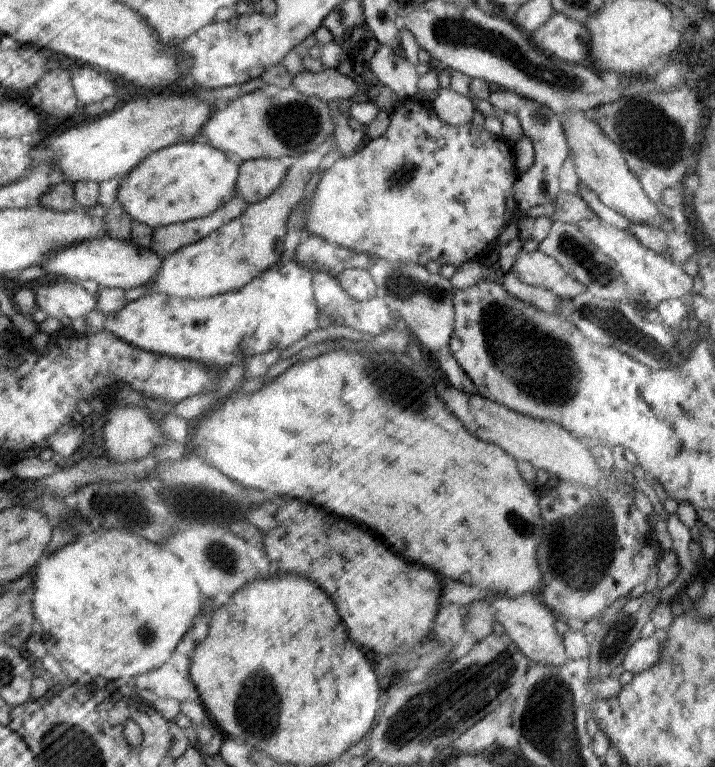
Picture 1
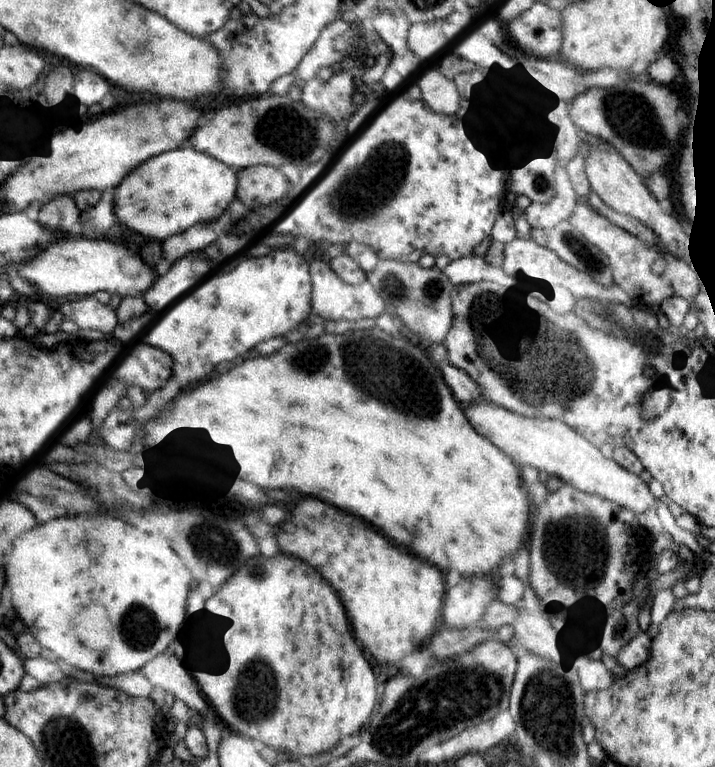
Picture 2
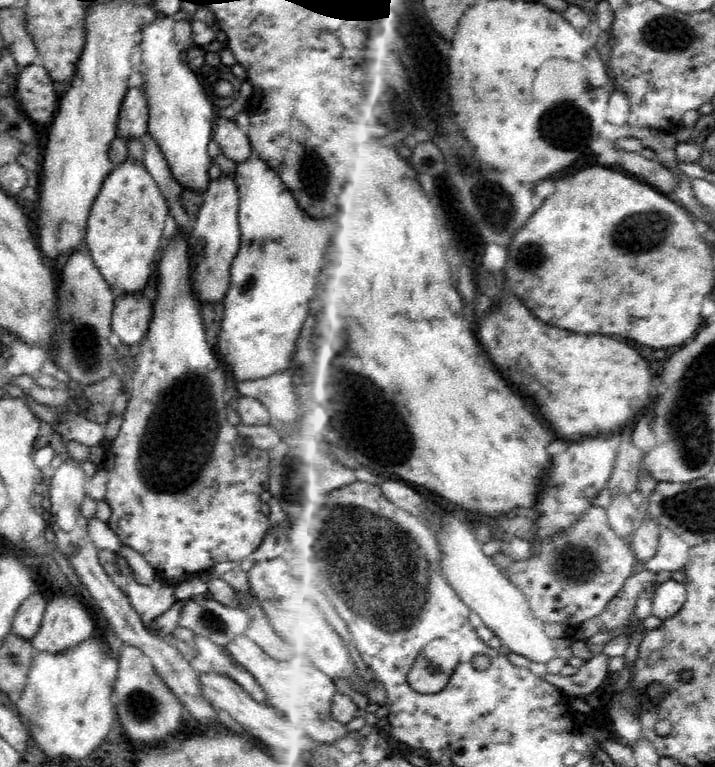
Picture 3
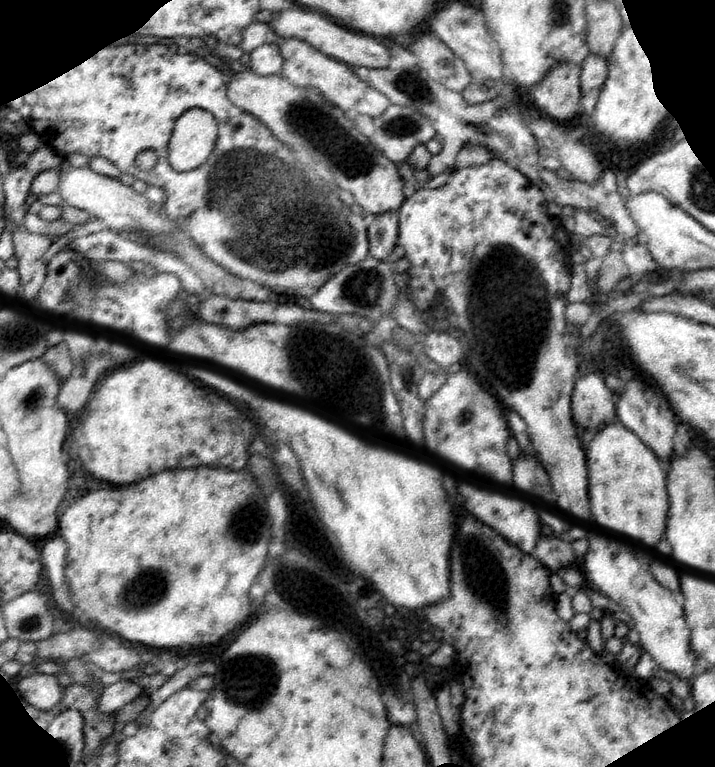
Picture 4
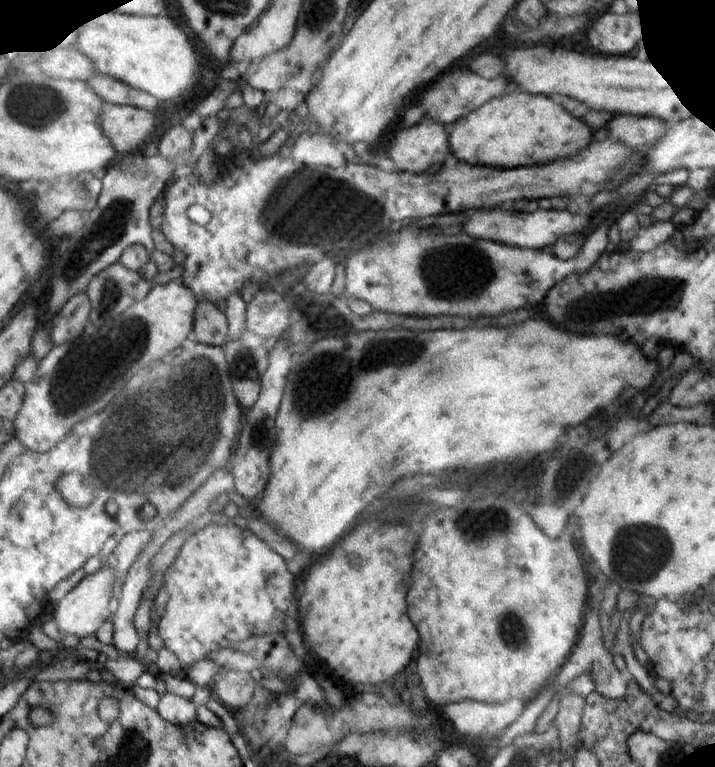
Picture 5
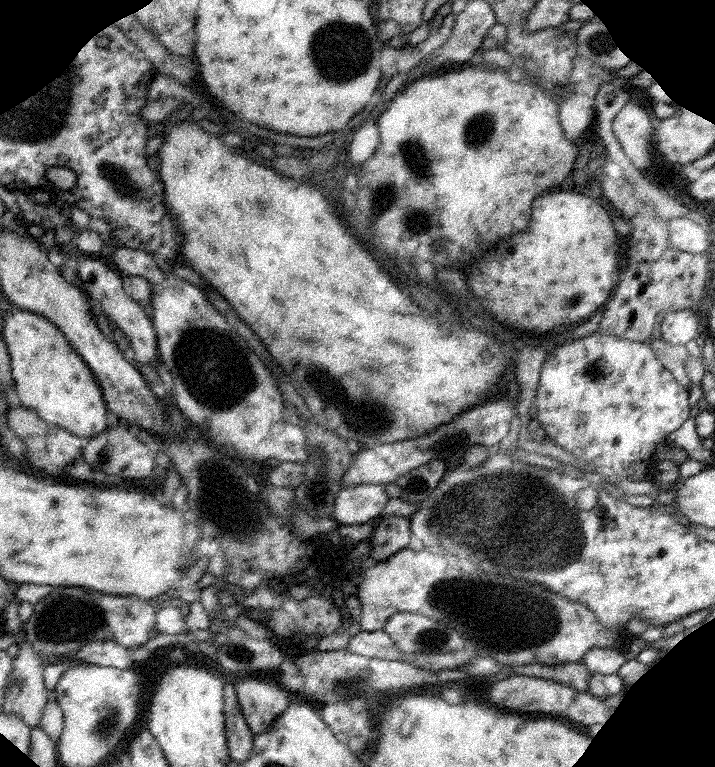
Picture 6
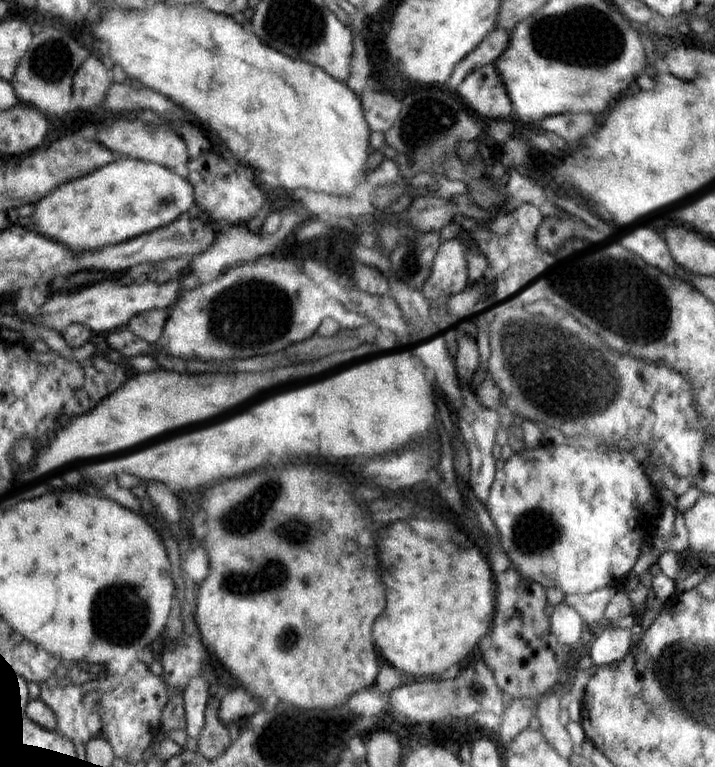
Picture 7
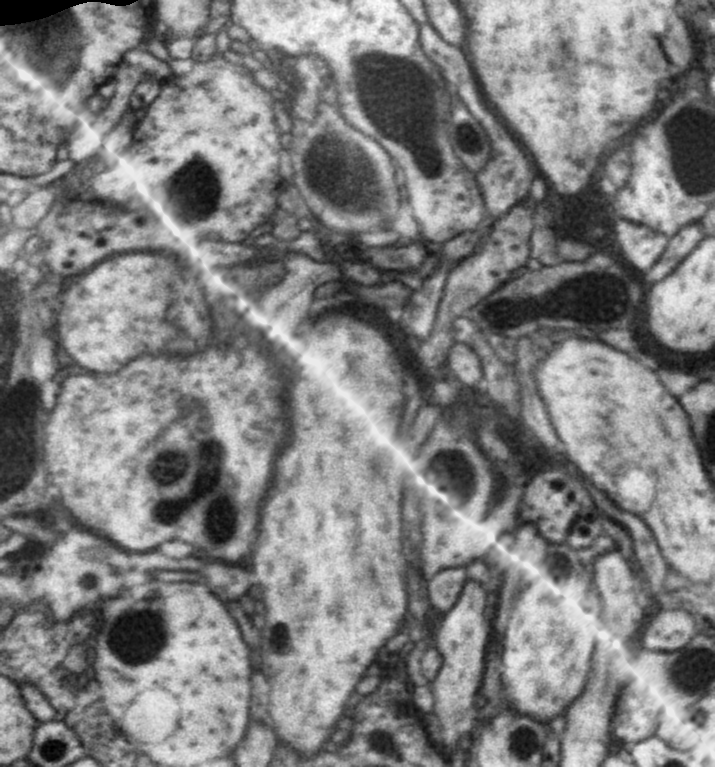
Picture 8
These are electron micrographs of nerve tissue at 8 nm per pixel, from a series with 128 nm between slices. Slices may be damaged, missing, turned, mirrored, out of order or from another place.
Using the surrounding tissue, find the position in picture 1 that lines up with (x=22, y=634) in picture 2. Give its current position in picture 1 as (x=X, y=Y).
(x=32, y=644)

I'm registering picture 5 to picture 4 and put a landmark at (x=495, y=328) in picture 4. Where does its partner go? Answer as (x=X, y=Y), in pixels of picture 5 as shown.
(x=316, y=227)

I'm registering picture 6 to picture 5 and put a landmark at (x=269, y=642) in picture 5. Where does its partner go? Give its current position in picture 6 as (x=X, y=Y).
(x=623, y=318)

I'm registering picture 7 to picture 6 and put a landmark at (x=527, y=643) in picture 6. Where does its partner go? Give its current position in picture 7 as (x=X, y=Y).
(x=647, y=281)

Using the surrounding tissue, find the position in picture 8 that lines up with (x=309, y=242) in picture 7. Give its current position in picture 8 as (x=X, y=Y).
(x=511, y=426)

